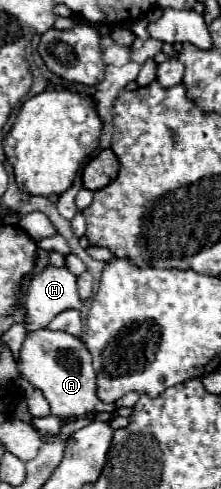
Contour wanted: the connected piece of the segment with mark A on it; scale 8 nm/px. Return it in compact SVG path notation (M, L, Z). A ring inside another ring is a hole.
M37 329L27 333L17 361L19 375L27 379L35 389L41 389L51 405L51 415L61 417L63 423L75 421L89 411L115 411L115 405L105 405L95 395L95 371L91 367L91 355L81 339L63 331Z

